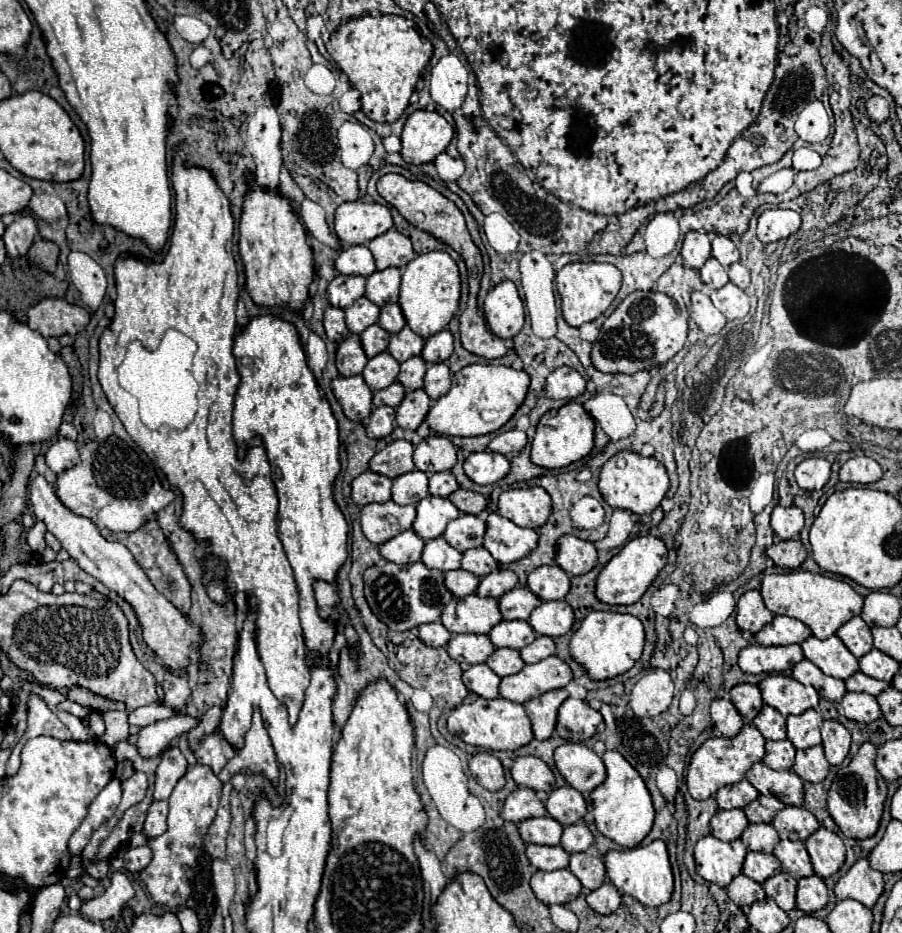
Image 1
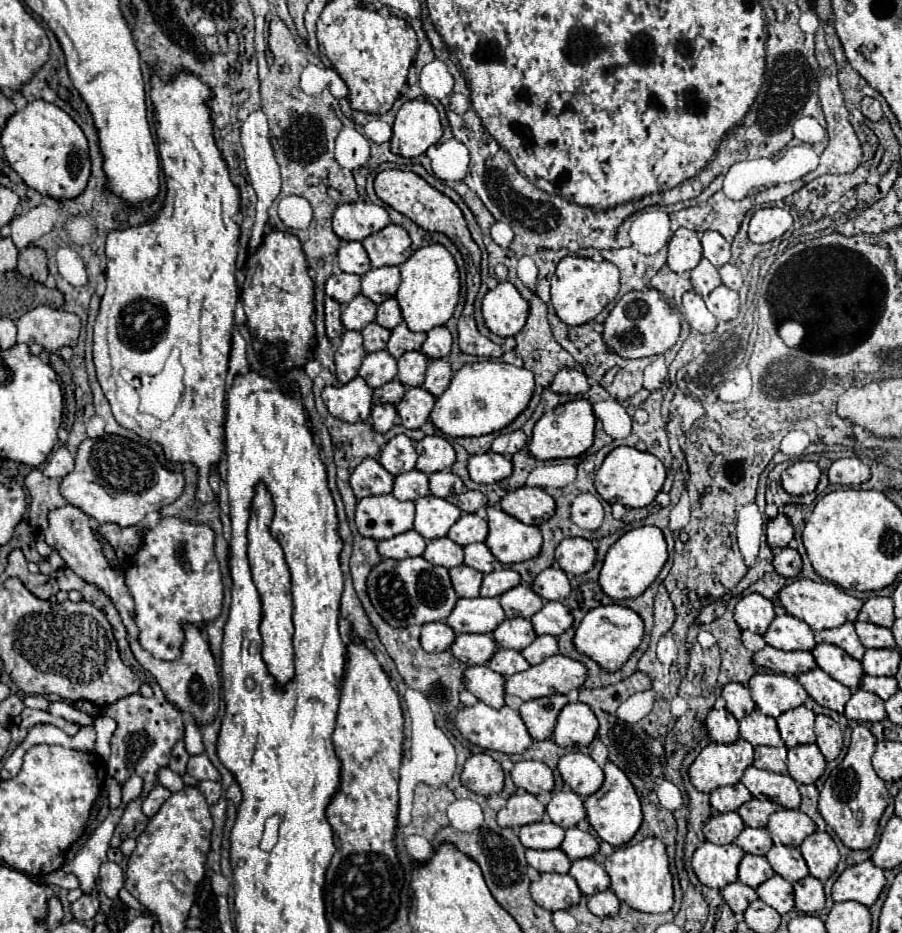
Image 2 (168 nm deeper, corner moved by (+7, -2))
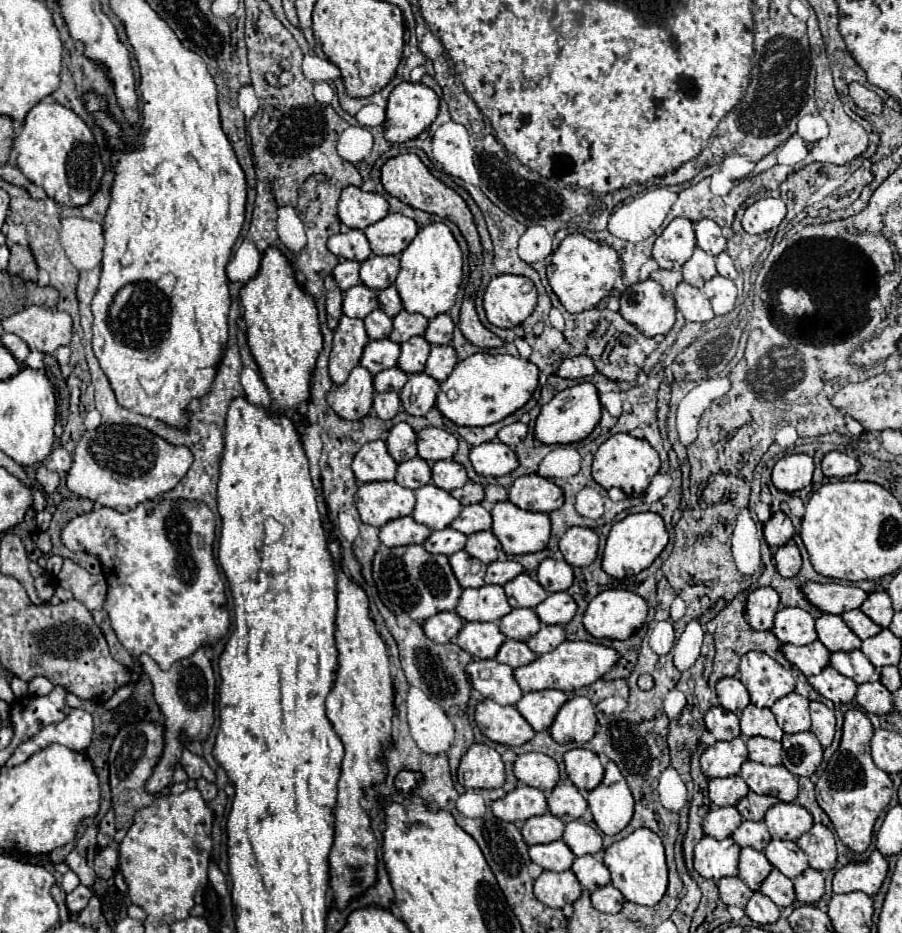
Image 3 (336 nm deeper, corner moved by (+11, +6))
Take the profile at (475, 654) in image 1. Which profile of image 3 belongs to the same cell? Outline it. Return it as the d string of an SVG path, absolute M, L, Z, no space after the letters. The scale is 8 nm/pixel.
M465 623L457 635L459 647L479 659L493 659L505 639L497 623Z

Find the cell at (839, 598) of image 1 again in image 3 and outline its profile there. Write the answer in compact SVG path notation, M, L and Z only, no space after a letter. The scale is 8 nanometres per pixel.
M805 581L801 585L801 591L813 607L817 607L823 613L831 613L831 615L841 615L845 611L857 609L867 599L867 593L863 589L841 585L841 583Z

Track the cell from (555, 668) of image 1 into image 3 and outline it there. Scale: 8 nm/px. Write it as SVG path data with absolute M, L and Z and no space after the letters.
M563 641L557 649L539 655L533 663L517 667L515 679L523 693L529 691L543 691L543 689L561 689L561 691L575 691L585 685L595 683L601 679L617 661L617 653L609 647L595 645L589 641Z

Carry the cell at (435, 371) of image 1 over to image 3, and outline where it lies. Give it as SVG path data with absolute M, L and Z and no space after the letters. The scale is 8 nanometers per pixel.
M433 345L425 365L425 373L435 381L443 383L455 365L457 365L457 355L451 345Z

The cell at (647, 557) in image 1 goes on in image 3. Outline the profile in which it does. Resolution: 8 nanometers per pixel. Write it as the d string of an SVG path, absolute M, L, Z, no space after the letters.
M635 513L617 521L607 537L607 545L603 551L603 571L613 579L627 579L643 569L647 569L657 555L665 549L669 535L665 531L665 523L657 513Z

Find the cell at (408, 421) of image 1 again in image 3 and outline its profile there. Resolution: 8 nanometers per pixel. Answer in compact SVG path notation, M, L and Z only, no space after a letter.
M415 373L409 375L409 381L399 391L399 399L403 403L405 413L421 417L435 405L437 391L439 391L439 383L433 377L425 373Z

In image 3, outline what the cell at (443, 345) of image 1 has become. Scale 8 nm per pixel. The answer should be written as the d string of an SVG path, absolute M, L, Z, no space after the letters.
M447 313L429 321L429 327L425 331L425 341L429 345L449 345L451 337L453 337L453 321Z

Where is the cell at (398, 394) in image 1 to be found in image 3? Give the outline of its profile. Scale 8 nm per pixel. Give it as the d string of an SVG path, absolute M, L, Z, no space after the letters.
M399 367L385 369L373 377L375 391L401 391L407 381L407 373L403 373Z

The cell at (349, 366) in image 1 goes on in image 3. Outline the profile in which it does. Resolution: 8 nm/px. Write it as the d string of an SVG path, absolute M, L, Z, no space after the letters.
M343 315L335 329L333 351L329 357L329 375L335 385L345 383L345 379L349 377L349 371L359 363L367 343L369 343L369 337L365 333L363 321Z

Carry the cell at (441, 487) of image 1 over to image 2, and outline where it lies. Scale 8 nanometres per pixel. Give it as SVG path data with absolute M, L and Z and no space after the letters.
M449 469L431 473L429 475L429 483L431 483L431 493L435 497L443 497L443 499L445 497L451 497L451 495L459 495L459 493L465 491L465 485L459 479L459 475L455 475Z

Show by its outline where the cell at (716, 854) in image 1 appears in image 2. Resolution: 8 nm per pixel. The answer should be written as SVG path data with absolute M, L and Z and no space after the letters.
M705 841L693 855L693 871L699 881L711 889L723 889L737 881L737 867L743 859L743 849L735 843L715 845Z

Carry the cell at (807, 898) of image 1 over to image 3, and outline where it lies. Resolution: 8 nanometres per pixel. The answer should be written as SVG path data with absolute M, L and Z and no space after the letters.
M805 869L805 873L797 875L793 879L795 883L795 895L799 903L817 903L823 895L823 877L817 869Z

